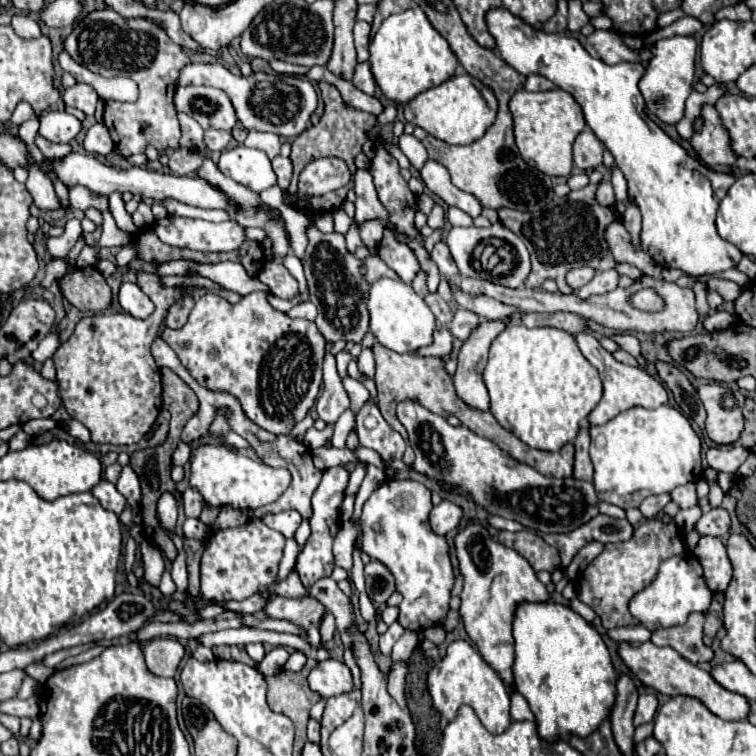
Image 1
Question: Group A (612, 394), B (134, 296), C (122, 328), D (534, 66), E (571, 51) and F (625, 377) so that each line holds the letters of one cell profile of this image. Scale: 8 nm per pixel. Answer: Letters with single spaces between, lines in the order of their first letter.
A F
B
C
D E

